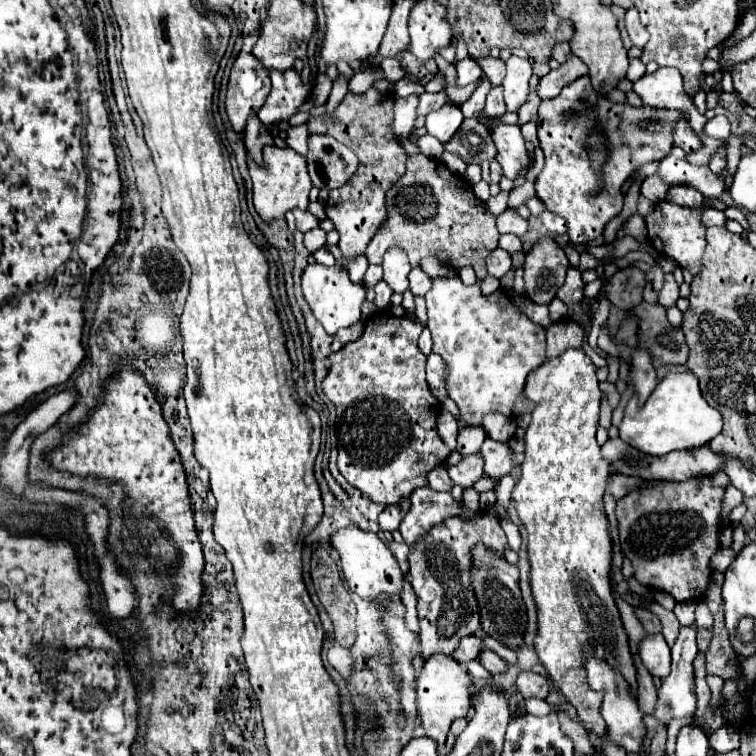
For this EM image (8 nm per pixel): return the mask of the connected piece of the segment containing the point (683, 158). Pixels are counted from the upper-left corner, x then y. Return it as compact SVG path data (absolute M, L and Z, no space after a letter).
M673 148L673 152L659 162L657 174L669 184L685 184L699 190L705 198L717 198L725 190L725 184L719 176L715 176L707 166L693 166L687 162L687 154L681 148Z

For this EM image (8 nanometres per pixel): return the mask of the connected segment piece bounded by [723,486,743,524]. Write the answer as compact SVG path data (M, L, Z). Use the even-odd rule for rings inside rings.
M727 486L725 492L725 504L723 504L723 522L729 524L729 510L733 510L735 506L739 506L743 502L743 492L737 490L735 486Z

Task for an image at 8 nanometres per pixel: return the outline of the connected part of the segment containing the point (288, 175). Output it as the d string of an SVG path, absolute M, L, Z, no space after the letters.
M265 146L263 148L263 166L257 166L253 160L247 160L249 174L253 178L253 204L257 214L265 222L273 222L277 218L285 218L291 210L307 210L309 206L309 190L313 188L313 182L309 182L309 174L305 170L305 158L299 156L291 148L277 148L277 146Z

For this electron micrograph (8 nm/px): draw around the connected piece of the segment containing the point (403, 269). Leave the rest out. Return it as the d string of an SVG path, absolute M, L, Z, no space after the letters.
M389 248L383 256L383 280L393 288L393 292L405 292L409 288L407 274L411 272L411 264L407 254L401 248Z

